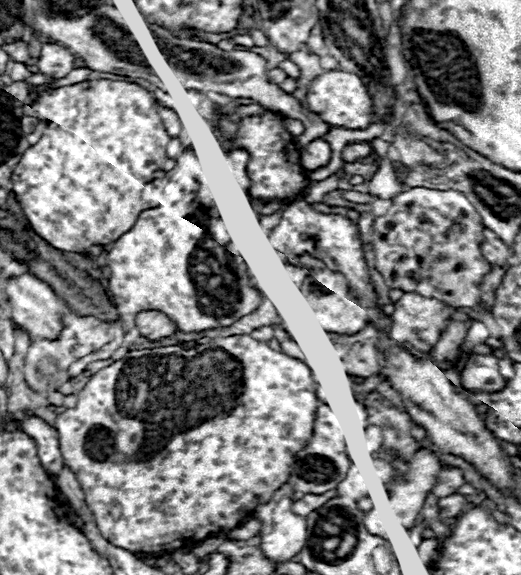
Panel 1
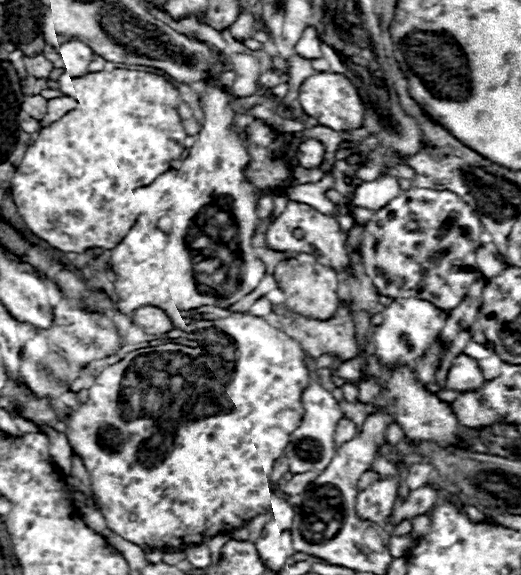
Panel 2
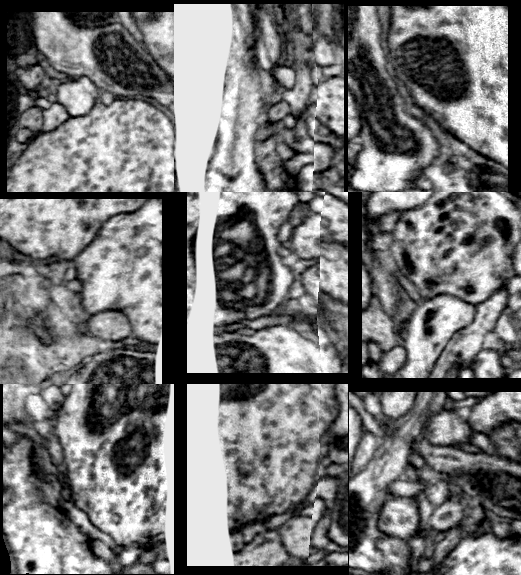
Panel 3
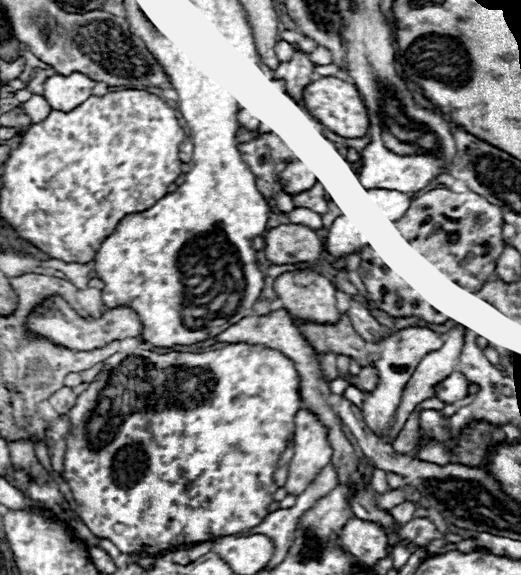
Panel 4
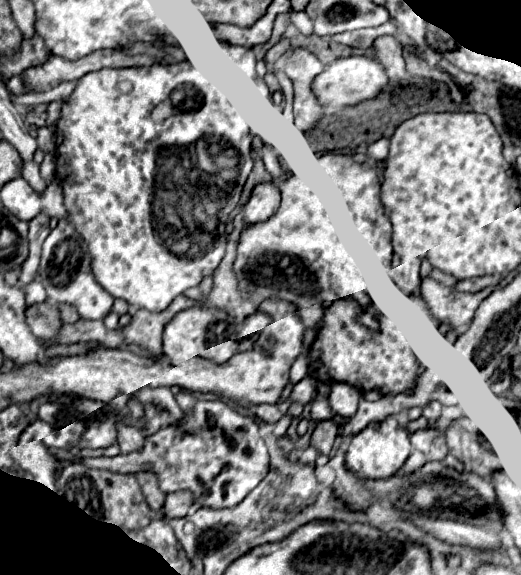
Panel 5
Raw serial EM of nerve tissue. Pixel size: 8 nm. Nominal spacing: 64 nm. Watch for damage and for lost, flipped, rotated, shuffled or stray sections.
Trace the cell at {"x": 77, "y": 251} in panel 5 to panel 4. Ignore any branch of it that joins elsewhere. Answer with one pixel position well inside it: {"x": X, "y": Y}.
{"x": 312, "y": 454}

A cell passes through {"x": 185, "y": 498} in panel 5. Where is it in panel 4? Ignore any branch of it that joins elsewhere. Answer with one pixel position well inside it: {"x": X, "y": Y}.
{"x": 510, "y": 268}

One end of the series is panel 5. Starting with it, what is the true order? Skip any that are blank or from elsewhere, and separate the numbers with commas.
5, 1, 2, 3, 4

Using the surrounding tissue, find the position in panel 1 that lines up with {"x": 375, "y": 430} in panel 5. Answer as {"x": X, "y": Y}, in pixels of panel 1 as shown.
{"x": 329, "y": 111}

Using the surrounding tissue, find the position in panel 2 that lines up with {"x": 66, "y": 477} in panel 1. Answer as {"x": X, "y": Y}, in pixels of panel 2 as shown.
{"x": 79, "y": 472}

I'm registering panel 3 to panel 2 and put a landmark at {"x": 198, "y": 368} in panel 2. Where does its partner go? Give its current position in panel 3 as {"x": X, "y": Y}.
{"x": 222, "y": 356}

